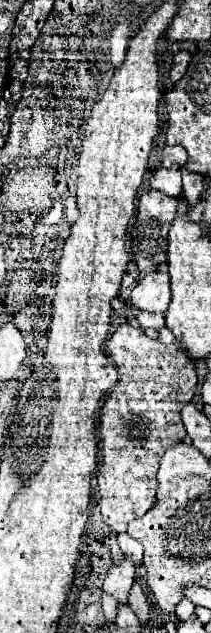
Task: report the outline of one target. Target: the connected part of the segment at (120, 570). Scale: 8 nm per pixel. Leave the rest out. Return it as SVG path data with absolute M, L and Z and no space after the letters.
M123 559L121 565L113 565L103 581L103 591L111 595L119 605L129 605L129 591L135 581L135 567L129 559Z

